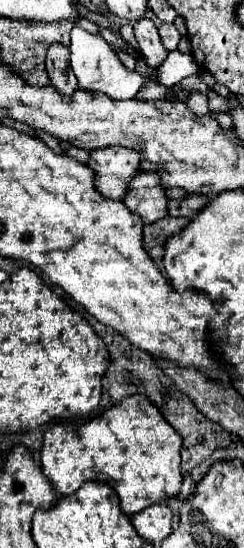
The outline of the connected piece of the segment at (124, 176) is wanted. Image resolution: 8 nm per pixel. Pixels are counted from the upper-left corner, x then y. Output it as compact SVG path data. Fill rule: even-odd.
M103 148L91 152L87 166L95 170L97 190L115 200L123 200L129 192L129 184L139 174L139 158L137 150L127 148Z

